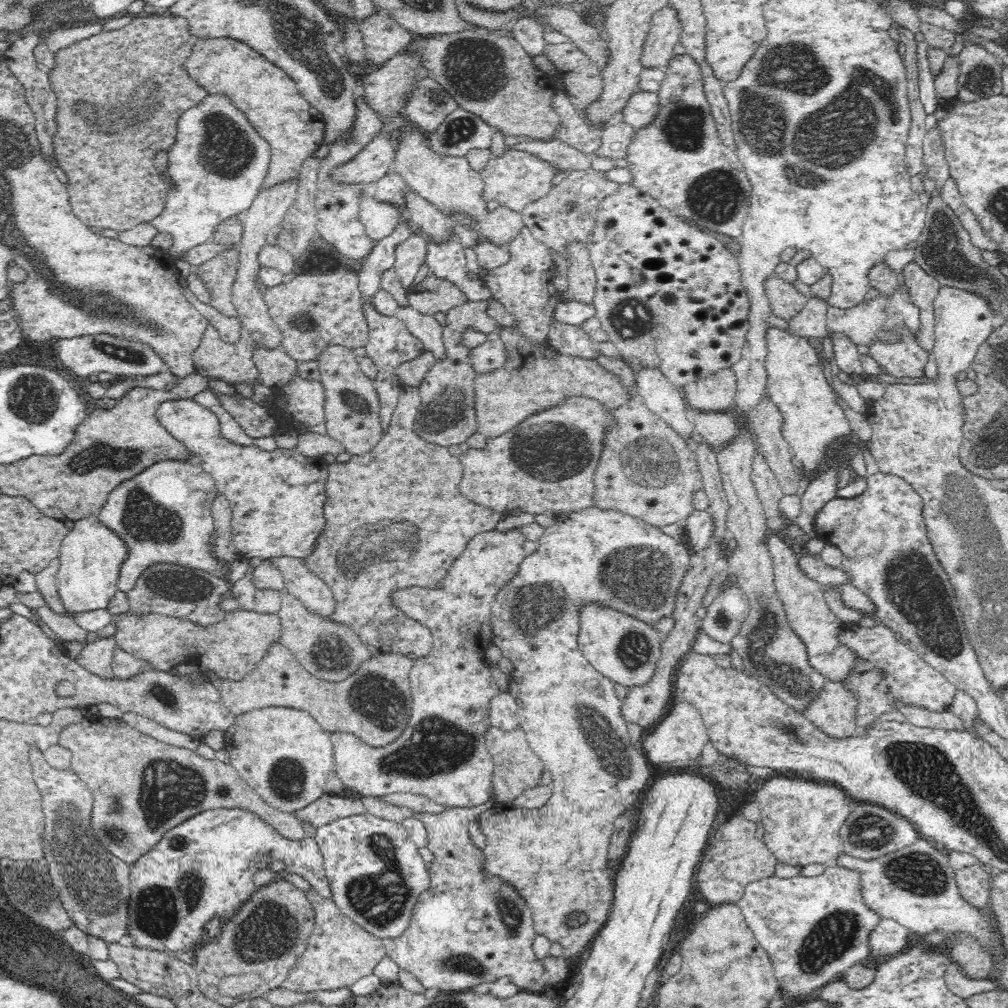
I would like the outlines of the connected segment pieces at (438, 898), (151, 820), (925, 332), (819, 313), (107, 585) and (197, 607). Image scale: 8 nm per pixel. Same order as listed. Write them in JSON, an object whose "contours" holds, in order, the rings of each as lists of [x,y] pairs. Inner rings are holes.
{"contours":[[[[495,798],[488,800],[484,804],[470,808],[462,807],[449,807],[444,811],[438,814],[422,813],[418,816],[419,821],[425,826],[427,832],[428,844],[427,848],[432,852],[433,859],[428,863],[427,867],[429,868],[429,879],[430,886],[429,889],[426,889],[419,897],[418,904],[414,908],[414,914],[410,918],[410,924],[406,927],[406,932],[402,936],[394,939],[383,940],[385,946],[386,954],[396,962],[400,969],[408,971],[408,973],[414,975],[421,983],[424,988],[438,988],[440,992],[459,992],[464,990],[469,990],[472,986],[476,984],[482,984],[482,982],[490,982],[498,980],[502,977],[508,976],[511,979],[511,982],[516,984],[521,990],[524,991],[534,991],[535,993],[540,993],[546,990],[546,985],[548,984],[547,975],[545,968],[541,961],[536,958],[534,952],[532,951],[532,945],[537,932],[535,930],[535,924],[532,922],[532,914],[530,910],[526,908],[526,900],[508,884],[502,884],[502,880],[498,880],[498,876],[490,874],[486,871],[484,867],[484,854],[482,854],[482,849],[476,847],[470,839],[470,834],[468,833],[468,824],[478,815],[481,815],[484,811],[490,809],[494,802],[497,800]],[[496,928],[506,928],[510,932],[516,932],[516,938],[518,938],[518,932],[520,932],[520,942],[492,942],[492,940],[500,940],[494,936],[494,930]]],[[[100,715],[84,717],[78,724],[70,724],[60,734],[60,744],[72,752],[72,770],[94,790],[94,810],[92,810],[92,830],[98,836],[98,843],[128,864],[136,862],[175,826],[182,824],[186,818],[218,808],[246,809],[256,813],[268,824],[272,825],[282,837],[290,841],[302,840],[304,828],[302,822],[294,817],[294,813],[282,812],[271,807],[248,786],[238,775],[231,764],[222,763],[218,759],[206,759],[194,750],[185,747],[169,746],[134,729],[122,719],[104,718]]],[[[915,261],[904,266],[900,273],[904,284],[908,287],[910,301],[920,309],[922,328],[916,335],[917,343],[925,348],[926,352],[931,353],[935,344],[933,302],[938,296],[941,284]]],[[[817,296],[807,298],[802,310],[788,322],[791,335],[822,339],[827,335],[827,301]]],[[[97,513],[74,521],[73,528],[62,539],[59,554],[60,568],[56,574],[56,588],[58,589],[60,599],[62,599],[62,606],[66,607],[66,614],[74,615],[79,612],[107,608],[110,599],[119,590],[117,586],[118,576],[120,576],[120,568],[126,561],[129,550],[130,547],[122,542],[122,537],[118,533],[114,533],[114,530],[106,527],[98,519]]],[[[157,563],[146,568],[138,577],[137,583],[127,592],[129,611],[134,615],[157,613],[170,615],[180,619],[190,619],[194,625],[206,627],[224,620],[224,609],[220,608],[219,598],[221,594],[230,593],[231,583],[227,578],[218,578],[206,571],[175,564]]]]}

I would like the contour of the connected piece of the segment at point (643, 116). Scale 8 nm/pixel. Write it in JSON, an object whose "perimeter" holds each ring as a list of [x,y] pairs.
{"perimeter":[[[637,91],[636,94],[632,94],[631,98],[628,98],[626,106],[623,112],[623,120],[630,123],[635,129],[641,129],[647,127],[649,122],[654,122],[655,116],[659,109],[659,99],[654,92],[642,92]]]}

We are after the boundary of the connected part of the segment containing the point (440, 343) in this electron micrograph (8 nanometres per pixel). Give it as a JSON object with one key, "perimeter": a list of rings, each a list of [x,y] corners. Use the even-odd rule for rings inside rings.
{"perimeter":[[[399,305],[395,318],[404,323],[408,330],[423,343],[425,350],[430,350],[436,360],[446,356],[444,339],[442,339],[443,327],[432,315],[418,312],[410,306]]]}

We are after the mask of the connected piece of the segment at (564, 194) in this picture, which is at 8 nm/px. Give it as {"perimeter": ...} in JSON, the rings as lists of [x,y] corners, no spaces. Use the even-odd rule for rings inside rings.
{"perimeter":[[[588,168],[567,172],[558,185],[553,186],[546,196],[527,204],[521,210],[524,225],[530,233],[549,249],[553,249],[568,258],[566,245],[572,241],[586,243],[597,225],[597,210],[606,196],[614,194],[619,184],[610,181],[606,172]]]}

